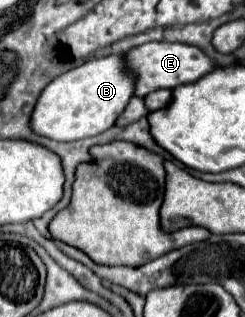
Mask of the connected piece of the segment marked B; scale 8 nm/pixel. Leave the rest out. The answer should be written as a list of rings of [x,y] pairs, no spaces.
[[[123,55],[91,59],[59,77],[55,77],[37,99],[31,115],[31,129],[53,141],[77,141],[95,137],[111,129],[133,97],[133,73],[123,65]]]

